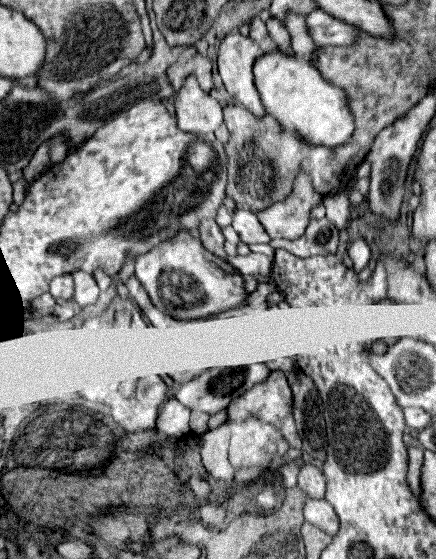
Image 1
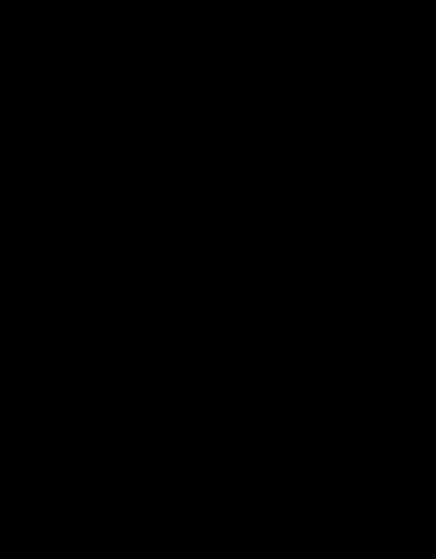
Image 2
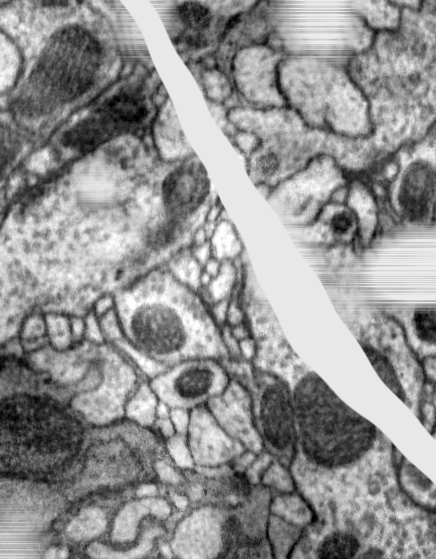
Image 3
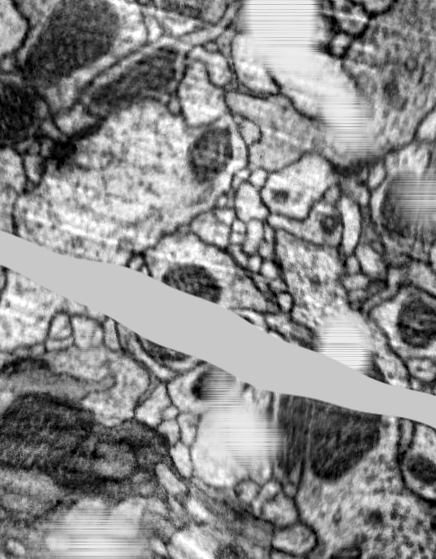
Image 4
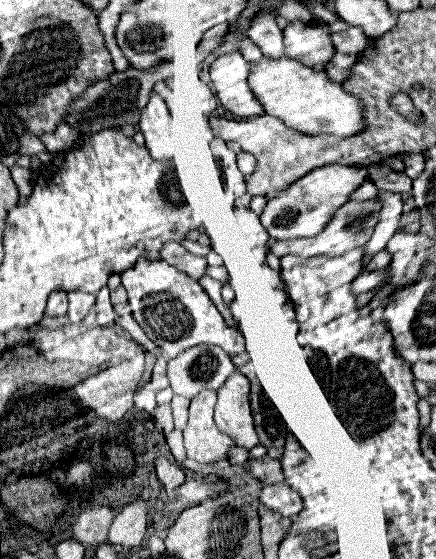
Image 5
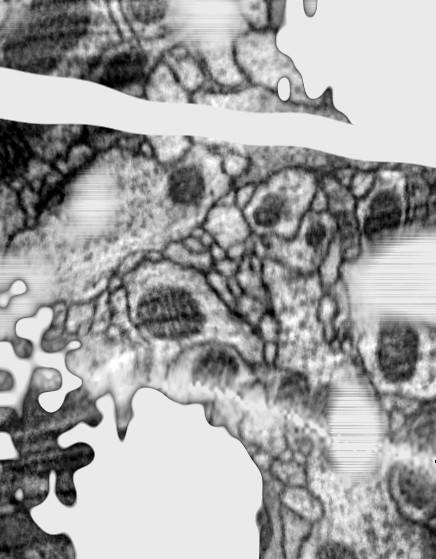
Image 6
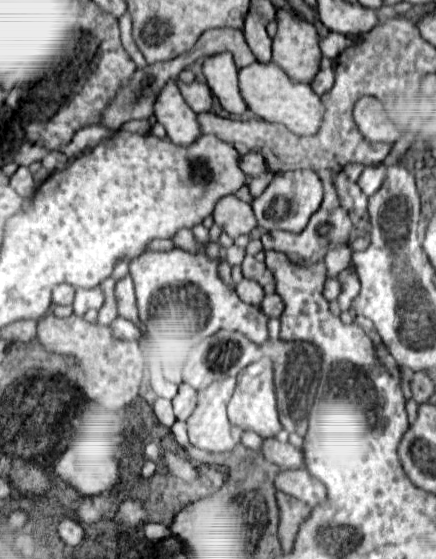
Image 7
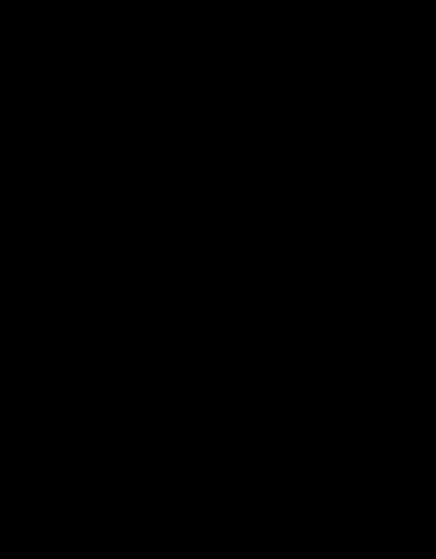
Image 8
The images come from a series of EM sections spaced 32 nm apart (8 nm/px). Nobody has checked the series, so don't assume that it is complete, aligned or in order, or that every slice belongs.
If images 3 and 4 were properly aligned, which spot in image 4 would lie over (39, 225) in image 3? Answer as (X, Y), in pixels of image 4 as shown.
(77, 182)

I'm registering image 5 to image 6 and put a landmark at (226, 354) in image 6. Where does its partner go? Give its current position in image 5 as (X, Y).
(214, 349)

